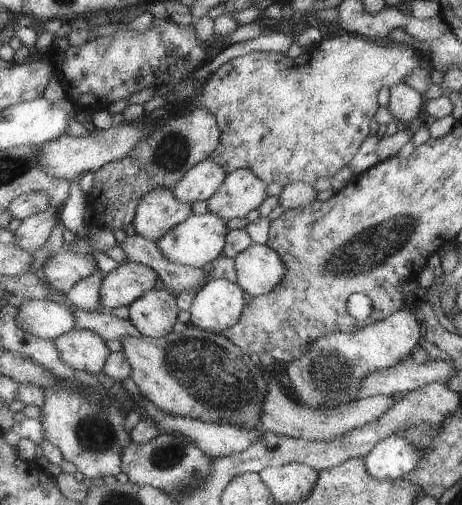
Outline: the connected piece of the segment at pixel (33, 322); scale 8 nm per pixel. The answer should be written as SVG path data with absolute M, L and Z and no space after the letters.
M26 299L18 307L19 326L32 336L53 341L75 328L74 313L69 306L48 300Z

